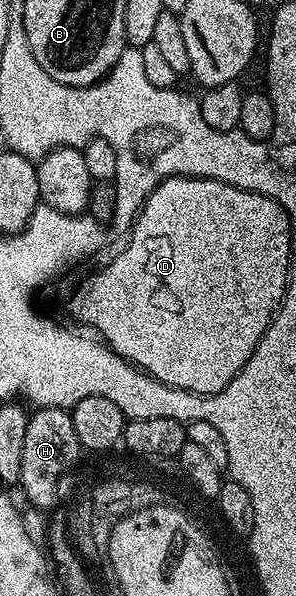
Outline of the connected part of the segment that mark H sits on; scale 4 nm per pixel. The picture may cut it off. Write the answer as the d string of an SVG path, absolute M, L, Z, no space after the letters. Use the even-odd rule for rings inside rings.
M43 406L34 409L29 414L27 434L23 436L23 456L19 464L19 490L25 493L30 507L42 512L49 512L58 505L57 489L61 486L61 477L80 460L83 455L83 447L79 444L79 436L75 436L75 424L73 415L69 410L60 410L57 406Z

